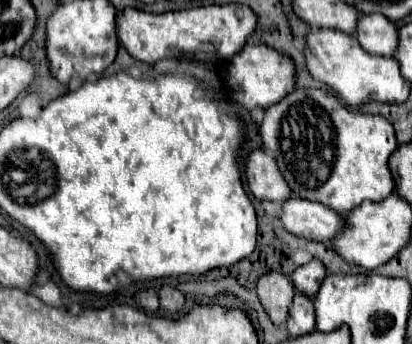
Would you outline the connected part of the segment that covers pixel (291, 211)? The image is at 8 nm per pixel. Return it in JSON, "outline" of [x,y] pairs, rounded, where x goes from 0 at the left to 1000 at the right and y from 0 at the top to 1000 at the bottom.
{"outline":[[[704,573],[680,625],[694,672],[782,706],[806,701],[806,683],[825,666],[825,631],[830,625],[796,613],[782,590],[757,590],[728,573]]]}

